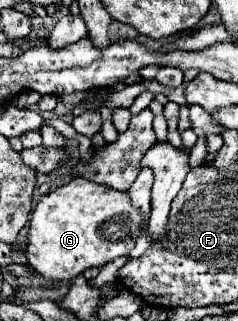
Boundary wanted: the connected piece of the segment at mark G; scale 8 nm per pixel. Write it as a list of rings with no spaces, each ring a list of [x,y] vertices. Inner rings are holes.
[[[73,177],[67,185],[45,193],[29,221],[27,261],[45,279],[69,281],[85,269],[103,267],[115,257],[127,255],[141,235],[143,215],[131,205],[127,193],[113,187]]]

